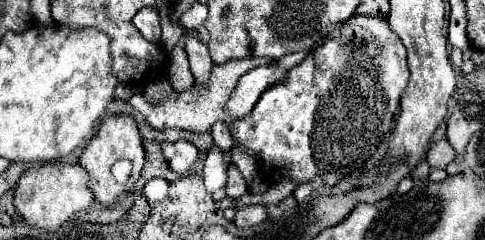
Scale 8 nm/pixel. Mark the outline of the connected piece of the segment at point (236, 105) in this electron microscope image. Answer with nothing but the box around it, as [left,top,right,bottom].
[227,65,289,117]

